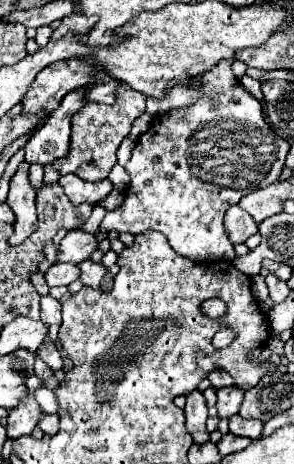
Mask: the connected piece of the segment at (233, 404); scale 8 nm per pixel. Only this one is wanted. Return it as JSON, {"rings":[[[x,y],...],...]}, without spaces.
{"rings":[[[236,387],[220,389],[218,391],[218,403],[216,403],[218,417],[220,419],[230,419],[232,415],[236,415],[242,399],[244,399],[244,393],[242,391],[236,391]]]}

